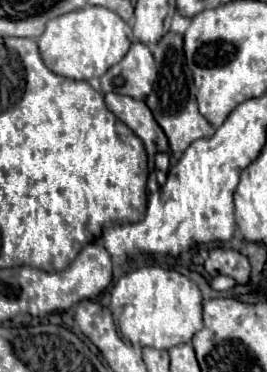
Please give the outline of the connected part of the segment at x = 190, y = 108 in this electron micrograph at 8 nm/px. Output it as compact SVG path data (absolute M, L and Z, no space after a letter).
M170 31L158 43L150 45L150 49L156 59L156 67L158 67L158 83L154 85L154 91L148 95L146 105L150 107L150 111L154 113L154 119L166 133L168 143L170 143L170 153L180 155L186 151L186 147L192 141L214 135L214 127L198 111L196 85L192 79L192 71L188 69L186 59L184 59L182 35Z

